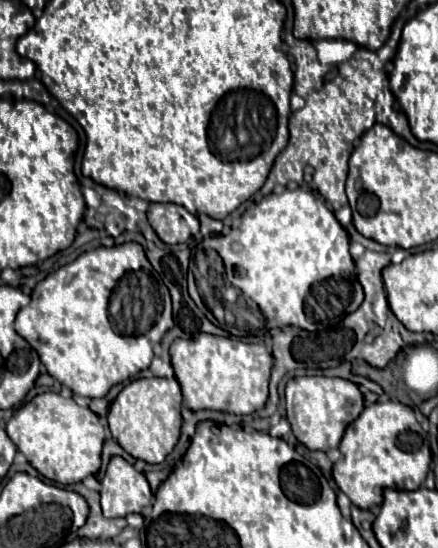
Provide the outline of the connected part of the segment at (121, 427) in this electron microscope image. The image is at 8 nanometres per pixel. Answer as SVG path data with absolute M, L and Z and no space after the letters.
M158 377L136 379L128 383L118 393L108 411L108 427L112 431L112 437L120 443L120 447L126 453L146 463L162 463L166 459L166 455L178 443L180 425L182 425L182 415L170 393L168 379L158 379Z

